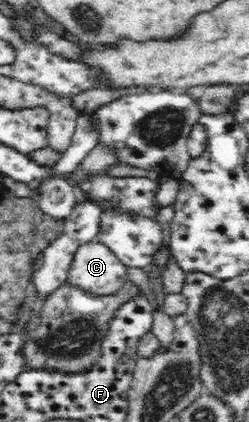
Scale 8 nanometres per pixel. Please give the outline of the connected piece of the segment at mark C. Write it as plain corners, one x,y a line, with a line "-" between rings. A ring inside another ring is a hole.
99,241
80,246
70,268
70,284
96,295
114,294
127,281
129,268

